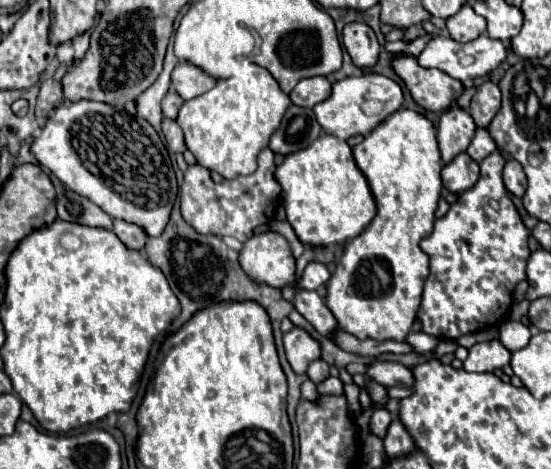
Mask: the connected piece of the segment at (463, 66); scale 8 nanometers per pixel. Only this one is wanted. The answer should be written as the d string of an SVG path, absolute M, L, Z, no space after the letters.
M486 33L478 35L474 41L468 41L468 43L458 43L446 35L438 35L438 37L432 37L424 51L416 57L418 65L420 67L426 67L426 69L440 69L444 71L446 75L466 83L468 79L478 79L478 77L484 77L488 73L492 73L502 61L506 59L506 47L502 45L502 41L496 41L496 39L490 39Z

